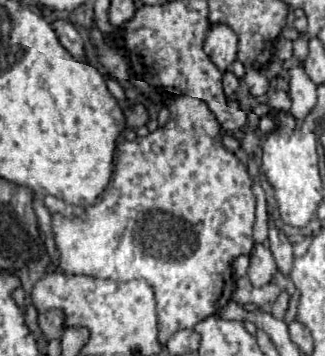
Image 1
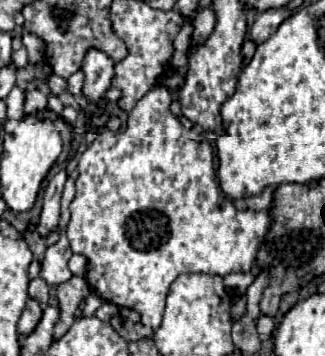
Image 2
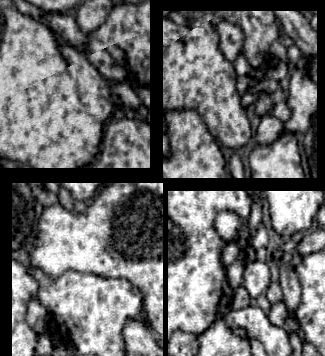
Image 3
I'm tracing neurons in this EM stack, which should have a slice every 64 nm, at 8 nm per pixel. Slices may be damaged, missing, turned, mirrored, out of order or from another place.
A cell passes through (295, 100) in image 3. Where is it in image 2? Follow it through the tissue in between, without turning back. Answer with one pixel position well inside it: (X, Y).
(14, 101)

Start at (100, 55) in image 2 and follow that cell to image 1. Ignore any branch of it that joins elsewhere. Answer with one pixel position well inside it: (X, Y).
(221, 45)

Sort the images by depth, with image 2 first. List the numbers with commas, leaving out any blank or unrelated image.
2, 1, 3

